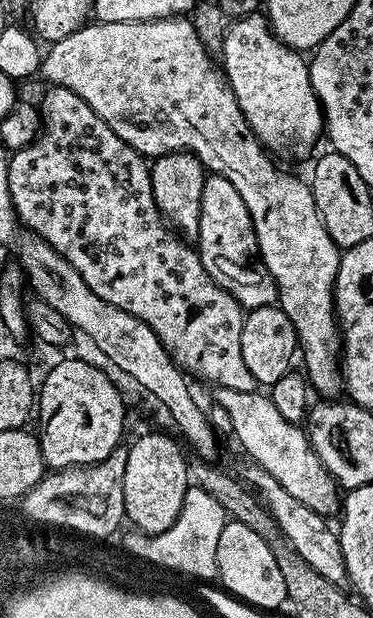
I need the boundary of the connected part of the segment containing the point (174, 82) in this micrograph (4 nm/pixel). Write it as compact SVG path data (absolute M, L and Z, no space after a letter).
M169 16L166 20L144 20L143 22L86 23L78 28L77 31L67 34L67 38L59 38L48 45L47 51L42 55L39 72L42 77L45 75L49 79L48 83L50 85L65 85L65 87L77 94L79 98L83 98L83 102L87 102L87 106L91 106L91 110L95 110L95 114L99 114L99 118L103 118L103 122L107 122L107 126L111 126L111 130L115 130L115 134L119 134L119 138L123 138L123 142L127 142L127 146L131 146L140 156L156 158L168 152L179 152L182 150L191 152L194 156L199 157L206 173L227 178L227 182L231 182L231 186L235 186L235 191L239 194L239 198L243 198L243 206L247 206L247 214L251 214L253 219L253 229L257 231L259 260L275 282L277 287L277 304L287 314L287 318L291 318L291 326L295 326L297 331L299 352L302 357L305 355L304 375L307 377L312 391L316 395L318 392L318 397L340 397L343 392L340 361L343 355L343 337L333 306L333 287L335 286L335 278L339 270L342 249L337 247L337 243L333 241L331 234L327 234L327 226L323 226L323 218L315 206L312 187L306 181L304 184L299 177L292 176L291 173L284 172L283 169L276 168L273 165L273 160L269 157L272 155L270 155L265 145L258 140L251 130L247 118L243 118L243 110L239 110L239 102L235 98L235 94L229 89L222 69L215 63L214 57L209 55L209 51L205 49L203 42L199 42L192 19L185 16Z

